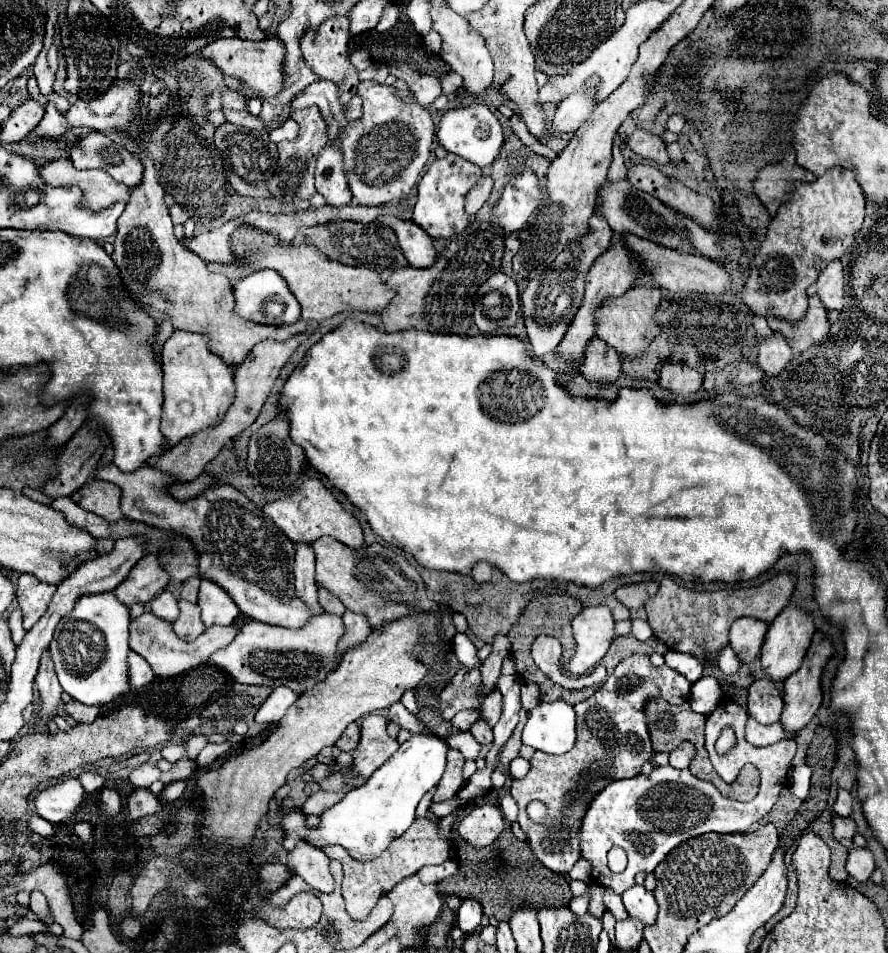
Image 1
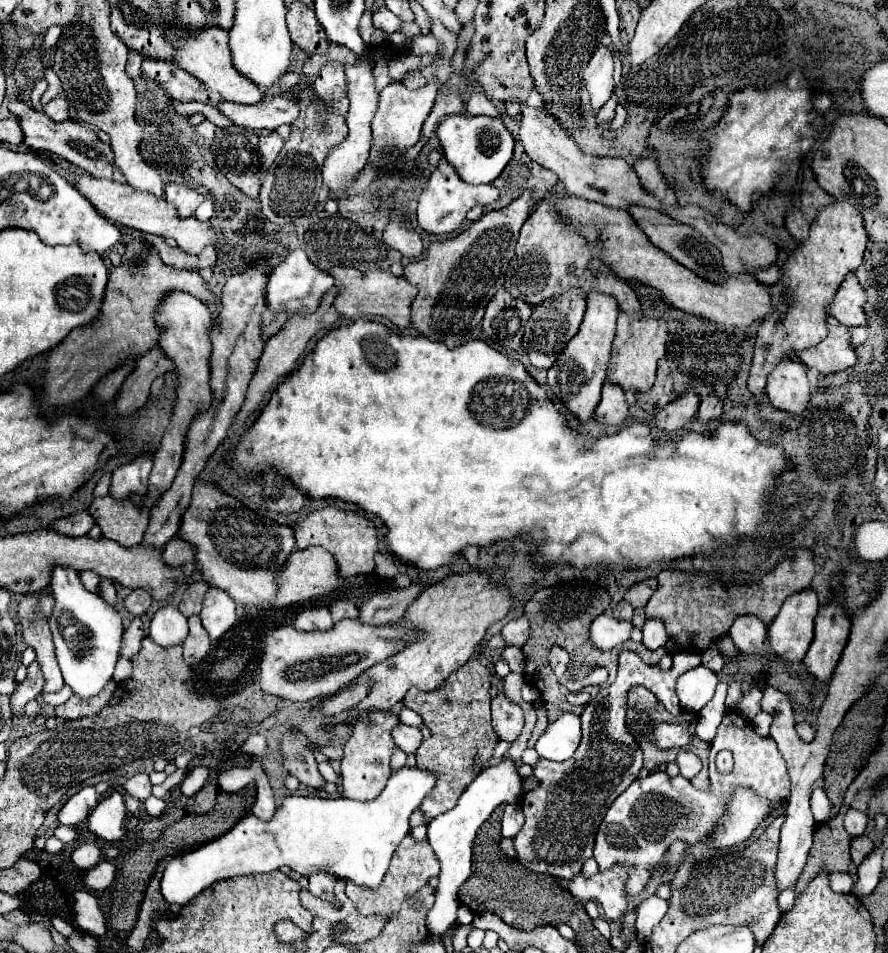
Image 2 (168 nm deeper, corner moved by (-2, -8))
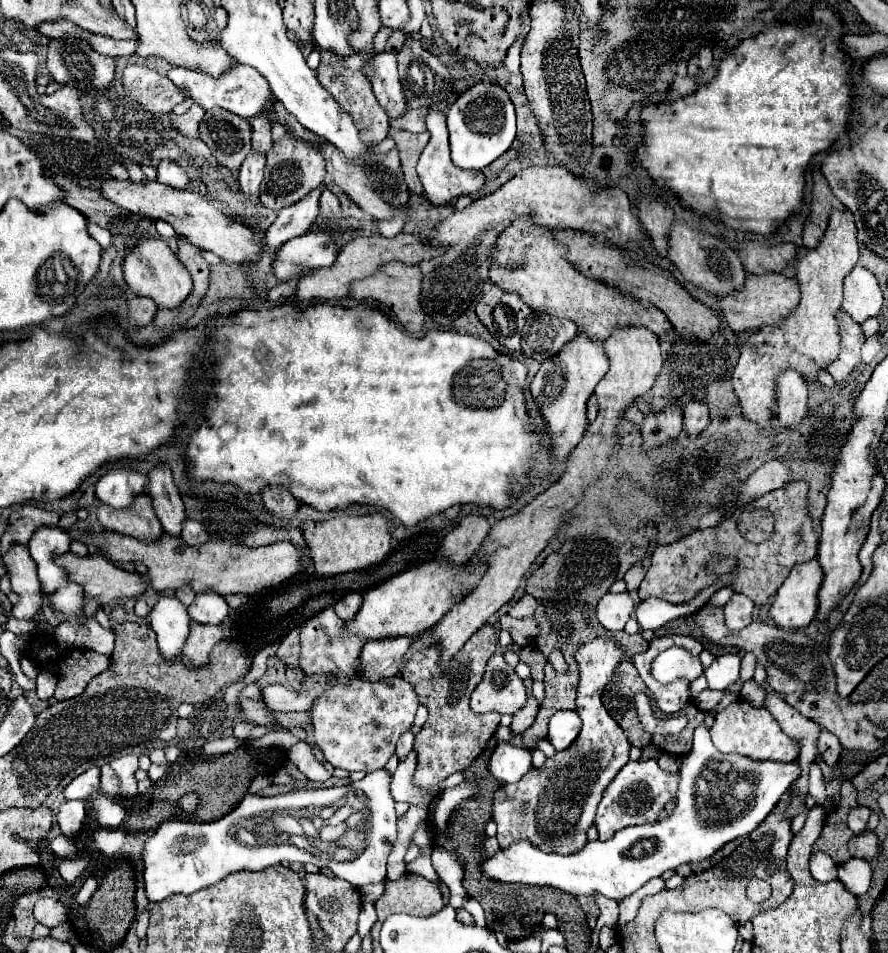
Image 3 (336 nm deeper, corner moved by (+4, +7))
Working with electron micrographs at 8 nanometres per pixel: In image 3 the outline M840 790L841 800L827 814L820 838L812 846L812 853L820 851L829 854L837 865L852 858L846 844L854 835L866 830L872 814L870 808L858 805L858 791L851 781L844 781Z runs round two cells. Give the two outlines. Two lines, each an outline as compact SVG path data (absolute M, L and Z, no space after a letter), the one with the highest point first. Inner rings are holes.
M844 781L840 790L841 800L827 814L820 838L812 846L812 853L820 851L829 854L837 865L847 863L852 858L846 844L854 837L854 833L847 826L846 818L850 808L858 805L858 791L851 781Z
M855 805L855 807L850 808L846 823L854 835L860 834L860 832L866 830L870 814L872 814L872 810L866 806Z

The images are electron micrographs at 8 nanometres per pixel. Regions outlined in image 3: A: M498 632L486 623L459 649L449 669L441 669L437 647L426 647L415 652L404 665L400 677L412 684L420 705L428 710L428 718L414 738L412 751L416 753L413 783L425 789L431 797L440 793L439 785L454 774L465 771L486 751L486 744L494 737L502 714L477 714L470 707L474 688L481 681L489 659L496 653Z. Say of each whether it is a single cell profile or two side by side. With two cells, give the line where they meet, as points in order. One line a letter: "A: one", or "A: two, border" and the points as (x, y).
A: one

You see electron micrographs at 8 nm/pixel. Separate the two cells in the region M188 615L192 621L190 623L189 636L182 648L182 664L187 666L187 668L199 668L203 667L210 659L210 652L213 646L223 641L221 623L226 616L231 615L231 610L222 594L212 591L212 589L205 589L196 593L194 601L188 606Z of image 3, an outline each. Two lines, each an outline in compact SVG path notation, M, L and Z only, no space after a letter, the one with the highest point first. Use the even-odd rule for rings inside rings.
M205 589L196 593L194 601L188 606L188 615L199 624L221 625L224 618L231 615L231 610L222 594Z
M190 623L190 633L182 648L182 664L187 668L199 668L208 662L215 644L223 641L221 625Z

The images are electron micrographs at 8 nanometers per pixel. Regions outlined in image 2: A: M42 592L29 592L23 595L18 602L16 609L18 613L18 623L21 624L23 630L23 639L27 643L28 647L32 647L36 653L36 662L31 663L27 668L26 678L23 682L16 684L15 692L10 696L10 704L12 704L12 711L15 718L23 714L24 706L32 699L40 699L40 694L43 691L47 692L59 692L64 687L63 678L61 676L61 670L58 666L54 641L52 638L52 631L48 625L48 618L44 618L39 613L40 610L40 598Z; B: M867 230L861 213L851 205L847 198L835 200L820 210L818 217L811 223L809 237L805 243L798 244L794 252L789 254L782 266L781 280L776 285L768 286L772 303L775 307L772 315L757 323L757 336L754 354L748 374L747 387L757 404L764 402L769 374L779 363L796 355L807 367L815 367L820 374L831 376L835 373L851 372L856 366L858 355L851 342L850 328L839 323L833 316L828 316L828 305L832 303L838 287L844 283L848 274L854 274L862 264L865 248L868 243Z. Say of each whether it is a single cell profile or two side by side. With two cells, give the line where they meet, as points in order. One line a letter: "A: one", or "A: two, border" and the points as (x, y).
A: two, border (36, 661), (44, 678), (44, 690)
B: two, border (828, 316), (825, 322), (827, 328), (826, 337), (814, 346), (803, 349), (795, 354)

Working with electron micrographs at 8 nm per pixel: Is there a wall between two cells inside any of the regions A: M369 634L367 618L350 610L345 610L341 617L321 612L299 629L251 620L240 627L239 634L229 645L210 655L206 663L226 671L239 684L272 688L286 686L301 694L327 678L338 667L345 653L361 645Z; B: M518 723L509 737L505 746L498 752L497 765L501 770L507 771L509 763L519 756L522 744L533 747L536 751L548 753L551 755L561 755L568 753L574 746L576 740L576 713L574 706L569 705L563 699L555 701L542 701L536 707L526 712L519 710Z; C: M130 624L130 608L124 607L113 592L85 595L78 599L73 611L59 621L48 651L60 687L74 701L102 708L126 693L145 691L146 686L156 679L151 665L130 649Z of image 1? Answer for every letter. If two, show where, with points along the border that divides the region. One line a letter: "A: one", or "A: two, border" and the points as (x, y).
A: two, border (341, 617), (343, 631), (337, 641), (335, 660), (337, 663)
B: two, border (528, 712), (521, 731), (522, 743)
C: two, border (131, 649), (127, 655), (127, 664), (129, 666), (130, 687), (133, 691)

